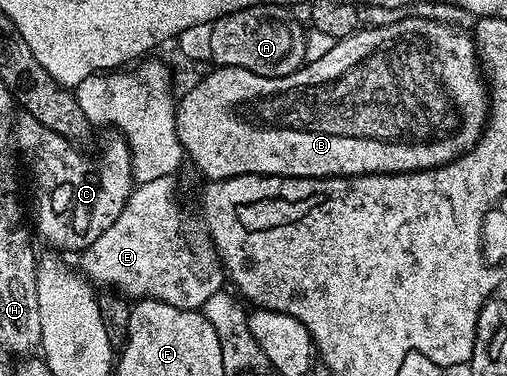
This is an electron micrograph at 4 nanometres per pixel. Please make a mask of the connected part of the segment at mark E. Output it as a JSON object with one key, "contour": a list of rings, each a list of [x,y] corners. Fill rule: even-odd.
{"contour":[[[167,176],[134,186],[123,213],[115,217],[115,222],[99,236],[99,241],[80,252],[79,271],[90,284],[101,289],[112,289],[133,301],[158,299],[184,311],[201,309],[212,294],[226,286],[225,269],[221,266],[220,257],[214,252],[213,242],[208,234],[201,229],[190,235],[185,232],[185,219],[181,216],[180,205],[177,204],[176,181],[174,176]]]}

